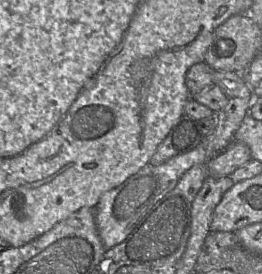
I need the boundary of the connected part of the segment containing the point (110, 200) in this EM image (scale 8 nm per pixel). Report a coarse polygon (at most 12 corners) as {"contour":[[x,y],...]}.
{"contour":[[202,144],[145,165],[104,192],[95,222],[106,249],[122,242],[187,170]]}

